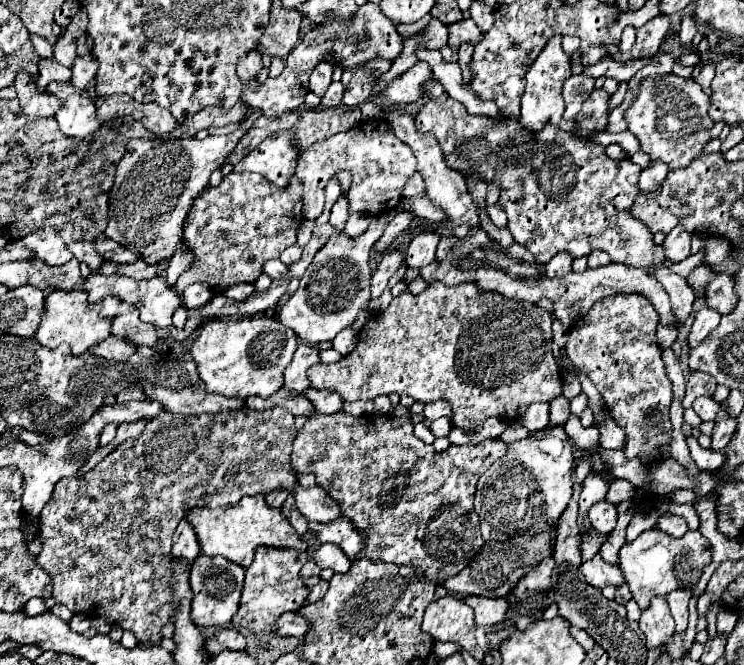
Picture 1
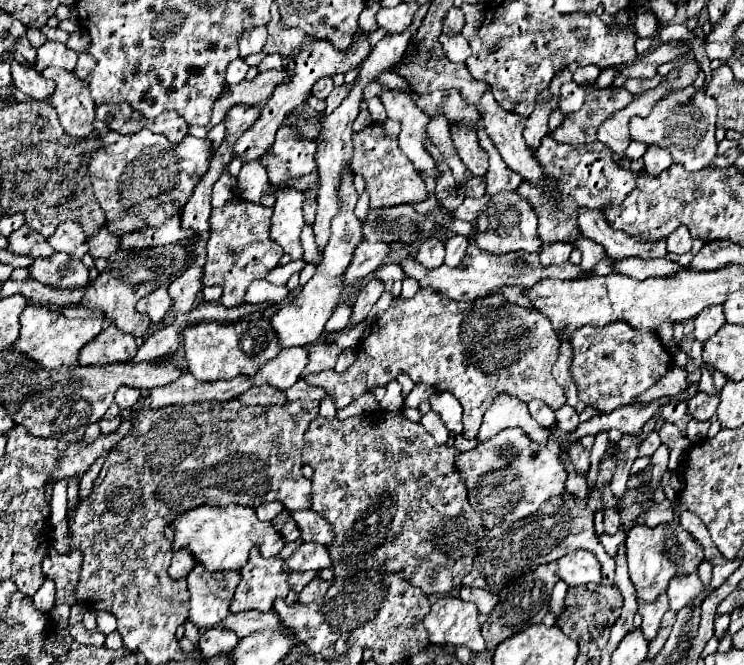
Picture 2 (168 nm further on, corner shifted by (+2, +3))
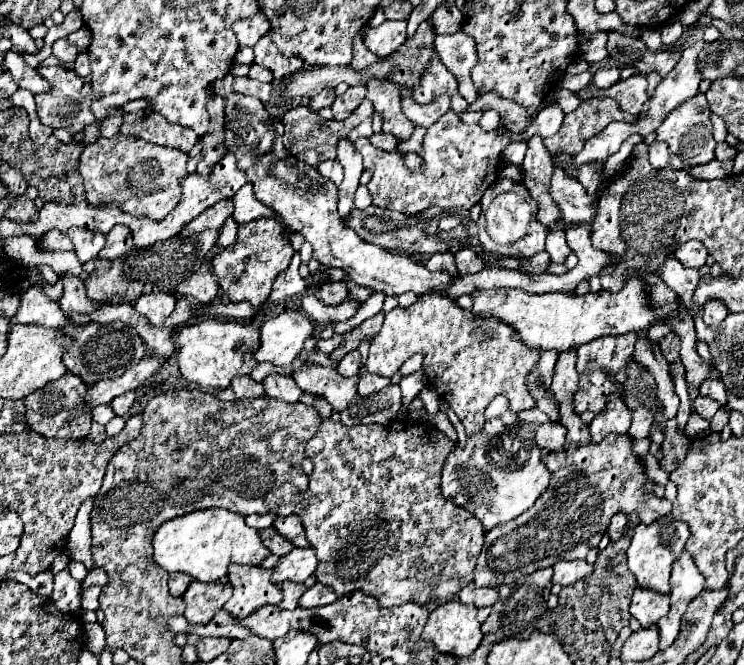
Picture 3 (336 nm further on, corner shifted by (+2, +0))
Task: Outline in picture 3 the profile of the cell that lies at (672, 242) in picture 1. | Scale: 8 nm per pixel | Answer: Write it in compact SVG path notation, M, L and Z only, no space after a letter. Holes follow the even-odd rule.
M690 240L682 246L678 246L678 250L674 252L674 258L678 258L682 262L682 266L686 268L696 268L700 270L704 264L706 264L706 248L702 242L696 242L696 240Z

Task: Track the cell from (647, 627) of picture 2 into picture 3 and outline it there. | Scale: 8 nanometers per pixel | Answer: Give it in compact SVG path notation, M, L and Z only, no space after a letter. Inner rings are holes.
M634 590L632 602L630 602L630 614L644 626L656 624L664 614L670 610L670 598L668 594L656 594L654 590Z

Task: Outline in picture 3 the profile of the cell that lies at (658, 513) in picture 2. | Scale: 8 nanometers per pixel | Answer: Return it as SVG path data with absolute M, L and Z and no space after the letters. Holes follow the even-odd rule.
M608 434L600 444L586 442L584 446L564 446L562 450L554 450L554 452L544 450L544 452L542 452L542 458L544 458L544 464L548 466L548 470L552 472L552 482L548 484L548 490L544 490L544 496L540 494L540 498L532 504L532 508L528 508L524 514L520 514L520 518L516 518L516 520L512 520L512 522L506 522L506 524L500 524L500 526L492 528L492 530L486 534L482 554L478 556L478 564L476 564L476 570L474 570L474 582L476 582L476 586L494 586L494 588L496 588L496 586L502 586L504 582L514 582L516 578L520 578L520 576L524 576L524 574L532 574L532 572L536 572L536 570L540 570L540 568L548 568L548 566L556 564L556 560L586 558L586 554L588 554L592 548L598 548L598 542L592 542L592 538L600 538L600 536L606 532L612 516L618 514L618 512L622 512L622 514L632 514L632 512L636 512L642 524L652 524L654 520L658 520L660 516L666 516L666 514L672 510L672 504L670 504L666 498L656 498L656 496L650 494L650 492L640 492L642 486L648 482L648 476L646 476L646 472L644 472L644 462L642 462L642 460L634 454L634 450L632 450L632 438L630 438L630 436Z

